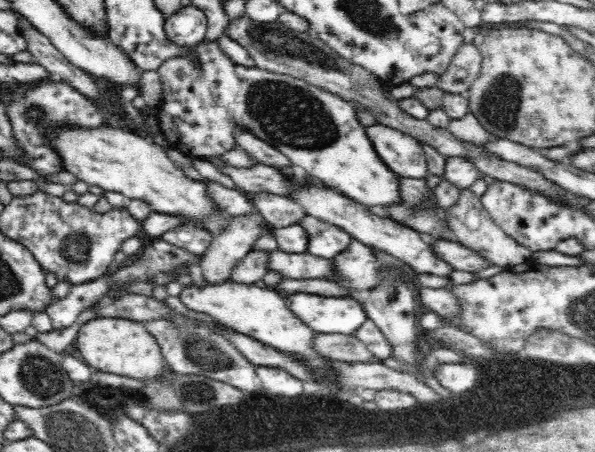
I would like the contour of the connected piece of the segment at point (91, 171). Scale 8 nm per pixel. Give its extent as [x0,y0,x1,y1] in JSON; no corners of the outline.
[24,105,229,234]

